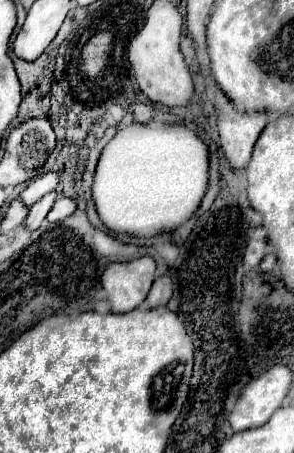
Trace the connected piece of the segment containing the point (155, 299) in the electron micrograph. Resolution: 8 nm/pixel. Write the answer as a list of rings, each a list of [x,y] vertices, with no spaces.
[[[168,275],[156,277],[154,285],[146,297],[146,305],[148,307],[158,307],[158,305],[166,305],[168,299],[172,297],[172,281]]]

